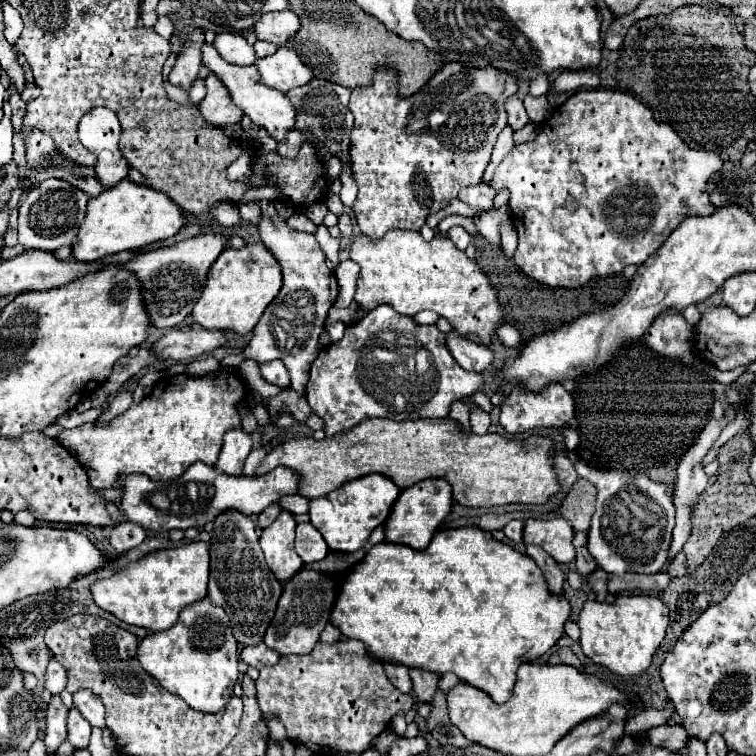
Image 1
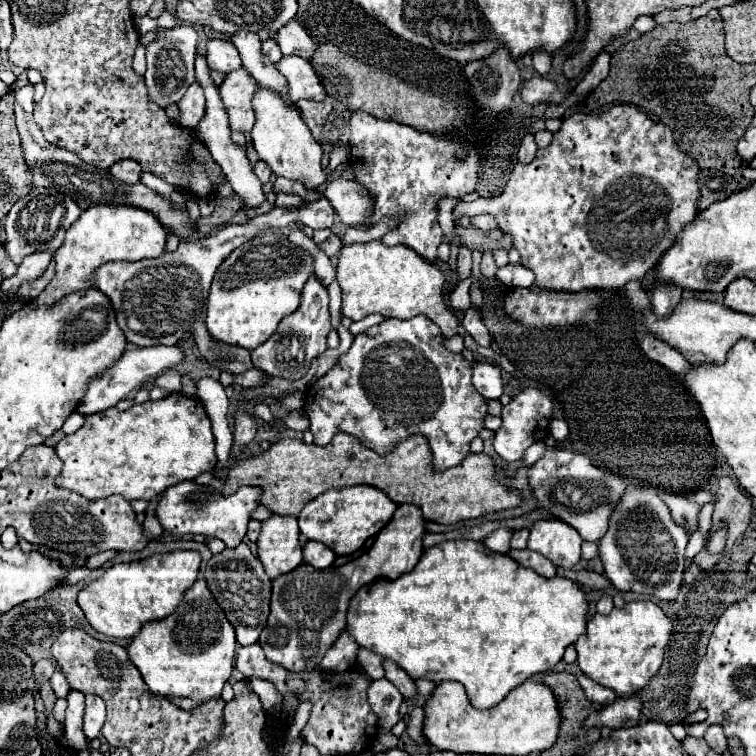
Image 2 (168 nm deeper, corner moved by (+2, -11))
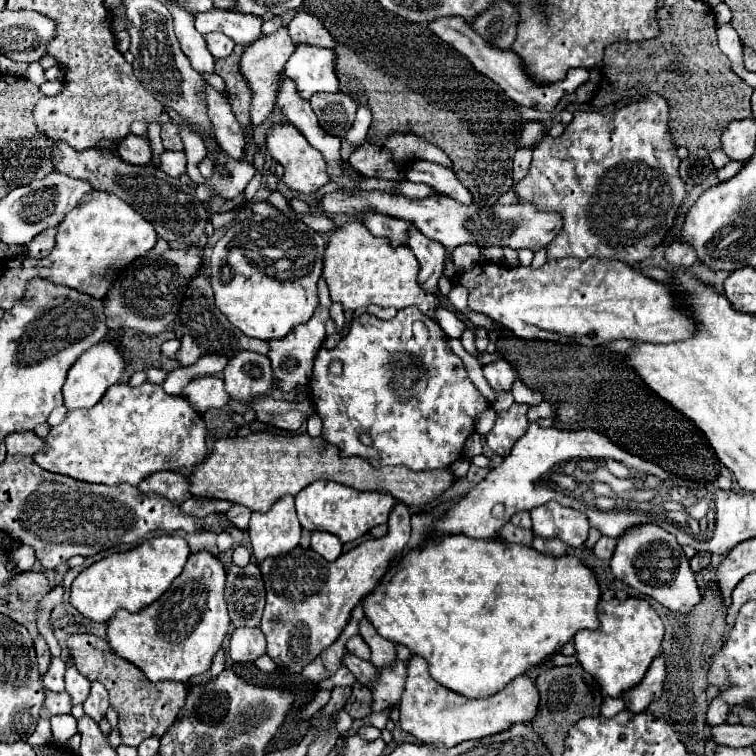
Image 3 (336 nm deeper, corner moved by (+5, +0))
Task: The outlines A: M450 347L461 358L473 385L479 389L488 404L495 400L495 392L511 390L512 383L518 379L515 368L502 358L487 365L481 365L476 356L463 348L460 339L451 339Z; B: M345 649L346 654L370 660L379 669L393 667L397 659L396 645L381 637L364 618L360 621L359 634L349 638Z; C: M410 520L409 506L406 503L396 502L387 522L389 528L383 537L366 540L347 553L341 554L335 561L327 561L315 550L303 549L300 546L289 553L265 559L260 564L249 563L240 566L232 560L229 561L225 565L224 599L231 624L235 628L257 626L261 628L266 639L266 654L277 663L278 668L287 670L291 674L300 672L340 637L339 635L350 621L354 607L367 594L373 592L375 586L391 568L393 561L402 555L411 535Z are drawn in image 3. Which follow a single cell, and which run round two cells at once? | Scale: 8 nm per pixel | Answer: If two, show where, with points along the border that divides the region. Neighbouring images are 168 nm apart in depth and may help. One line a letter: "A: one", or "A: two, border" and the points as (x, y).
A: two, border (482, 365), (482, 375), (495, 391)
B: two, border (358, 635), (367, 645), (370, 659)
C: two, border (260, 564), (259, 569), (265, 591), (265, 601), (259, 625)

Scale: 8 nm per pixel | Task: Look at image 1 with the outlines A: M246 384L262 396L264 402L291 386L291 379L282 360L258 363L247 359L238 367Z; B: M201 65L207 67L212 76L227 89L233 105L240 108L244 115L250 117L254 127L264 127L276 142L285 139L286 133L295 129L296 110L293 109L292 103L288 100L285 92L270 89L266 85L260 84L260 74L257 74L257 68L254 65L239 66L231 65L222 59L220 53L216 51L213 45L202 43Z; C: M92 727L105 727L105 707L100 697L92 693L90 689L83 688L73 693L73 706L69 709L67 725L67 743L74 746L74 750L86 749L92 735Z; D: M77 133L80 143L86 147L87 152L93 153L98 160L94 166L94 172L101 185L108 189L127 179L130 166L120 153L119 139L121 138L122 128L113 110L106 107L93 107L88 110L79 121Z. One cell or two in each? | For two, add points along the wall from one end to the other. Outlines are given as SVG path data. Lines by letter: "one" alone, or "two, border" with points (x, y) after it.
A: two, border (260, 363), (260, 373), (269, 382), (286, 388)
B: one
C: two, border (73, 706), (82, 716), (92, 726)
D: one

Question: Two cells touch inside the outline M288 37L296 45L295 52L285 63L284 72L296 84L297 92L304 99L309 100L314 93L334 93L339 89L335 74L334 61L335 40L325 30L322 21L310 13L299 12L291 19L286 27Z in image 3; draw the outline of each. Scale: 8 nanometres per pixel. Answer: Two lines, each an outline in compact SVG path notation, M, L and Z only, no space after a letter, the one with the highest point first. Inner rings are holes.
M303 11L297 13L286 29L288 37L295 45L313 45L331 50L335 48L335 40L325 30L322 21L310 13Z
M296 45L285 63L284 72L296 84L297 92L309 100L314 93L334 93L339 89L333 50L313 45Z

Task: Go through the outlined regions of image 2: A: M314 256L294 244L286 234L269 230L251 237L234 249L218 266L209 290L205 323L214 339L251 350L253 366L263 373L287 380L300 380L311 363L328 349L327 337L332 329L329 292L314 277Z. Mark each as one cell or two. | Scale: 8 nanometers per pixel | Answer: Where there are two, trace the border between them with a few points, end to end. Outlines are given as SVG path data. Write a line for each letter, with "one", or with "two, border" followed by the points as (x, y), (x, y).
A: two, border (313, 276), (305, 283), (301, 290), (297, 307), (280, 321), (270, 337), (251, 351)

